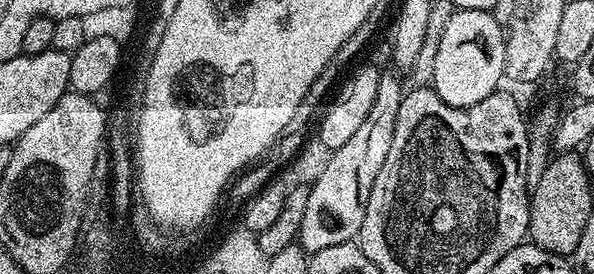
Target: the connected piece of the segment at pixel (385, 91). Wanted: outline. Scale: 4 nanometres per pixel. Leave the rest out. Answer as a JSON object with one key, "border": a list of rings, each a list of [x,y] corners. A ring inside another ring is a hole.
{"border":[[[385,70],[378,81],[378,93],[374,105],[366,113],[366,121],[337,151],[331,152],[326,169],[308,187],[310,197],[306,200],[306,214],[302,217],[298,243],[305,252],[315,253],[330,249],[330,245],[351,243],[362,229],[366,217],[366,205],[370,201],[370,189],[374,189],[374,177],[390,153],[390,141],[394,141],[394,125],[398,105],[402,105],[406,87],[392,71]]]}

